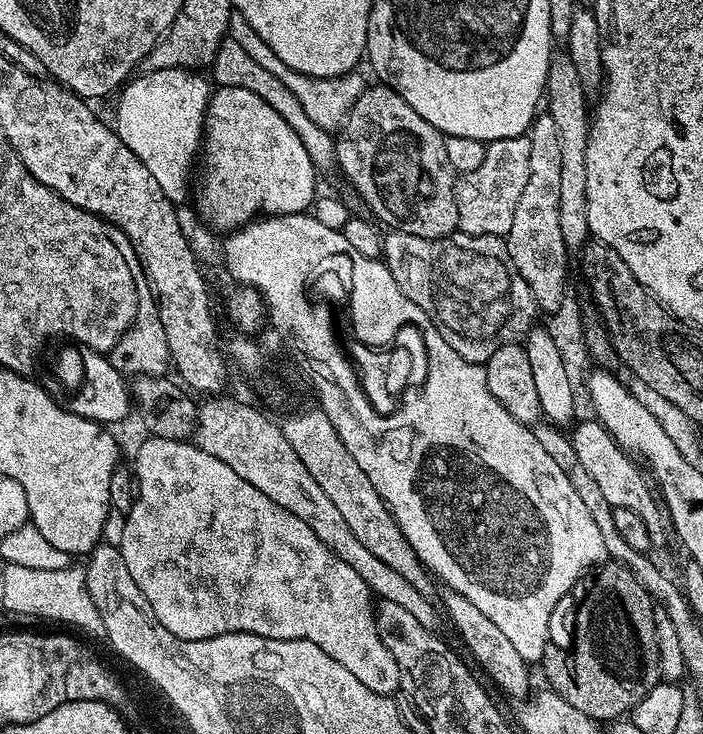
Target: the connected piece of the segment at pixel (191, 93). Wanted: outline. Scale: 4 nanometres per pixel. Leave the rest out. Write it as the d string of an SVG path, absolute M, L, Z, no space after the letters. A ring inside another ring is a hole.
M152 68L145 76L136 74L119 89L120 101L116 104L116 122L114 129L126 144L138 156L140 161L158 178L162 194L173 202L181 202L188 196L188 175L192 172L192 163L197 163L198 153L204 139L204 116L208 113L208 99L214 88L207 79L203 80L199 71L191 68L171 68L162 70Z

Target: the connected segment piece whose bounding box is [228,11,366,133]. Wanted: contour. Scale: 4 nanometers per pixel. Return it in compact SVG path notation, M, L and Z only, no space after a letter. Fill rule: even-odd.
M233 11L228 22L228 36L234 42L238 42L238 46L242 46L242 50L246 50L246 54L250 54L250 58L254 58L258 66L262 66L262 70L270 70L274 78L282 81L294 94L294 98L298 98L298 103L302 106L302 110L306 110L307 117L315 125L322 126L322 130L335 133L350 114L354 102L358 102L358 98L364 93L366 81L356 70L341 76L311 76L302 74L298 70L290 70L290 66L286 66L286 62L282 62L282 58L278 58L278 54L274 54L274 50L270 50L270 46L266 46L262 38L258 38L258 34L248 25L246 18L242 18L240 12Z

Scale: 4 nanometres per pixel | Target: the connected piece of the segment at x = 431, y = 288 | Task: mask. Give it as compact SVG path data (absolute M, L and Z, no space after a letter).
M391 230L385 231L383 237L382 259L390 274L394 274L398 290L402 290L402 294L406 294L414 306L422 306L430 322L434 322L438 334L442 334L442 338L446 338L446 342L454 346L454 350L458 350L466 362L484 365L490 354L498 350L498 346L521 343L537 323L538 309L534 294L530 294L526 278L518 274L514 258L510 258L507 239L499 236L471 236L459 230L437 240Z

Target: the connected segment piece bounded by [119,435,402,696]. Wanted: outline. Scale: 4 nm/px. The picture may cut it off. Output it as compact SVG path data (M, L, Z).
M149 435L148 440L140 444L140 449L136 452L136 466L134 465L134 479L138 482L139 493L133 502L133 508L128 515L125 515L125 530L122 533L122 542L119 546L122 554L122 562L130 570L130 578L138 582L138 590L146 594L146 602L154 606L154 614L158 614L158 622L170 630L170 634L178 634L178 638L183 640L201 640L202 638L214 638L218 634L227 632L249 632L258 634L266 638L278 638L279 640L309 640L314 642L314 646L322 646L334 662L342 662L362 686L374 690L374 694L383 696L392 696L399 693L402 688L402 677L398 670L398 662L394 662L394 654L386 646L382 646L382 638L378 638L376 629L376 613L374 611L374 593L368 588L366 582L342 558L338 558L330 549L325 546L302 522L302 518L294 518L290 510L282 510L262 490L254 490L246 478L238 478L226 462L218 462L214 454L206 454L201 448L196 447L195 443L185 442L183 440L167 440L166 438Z

